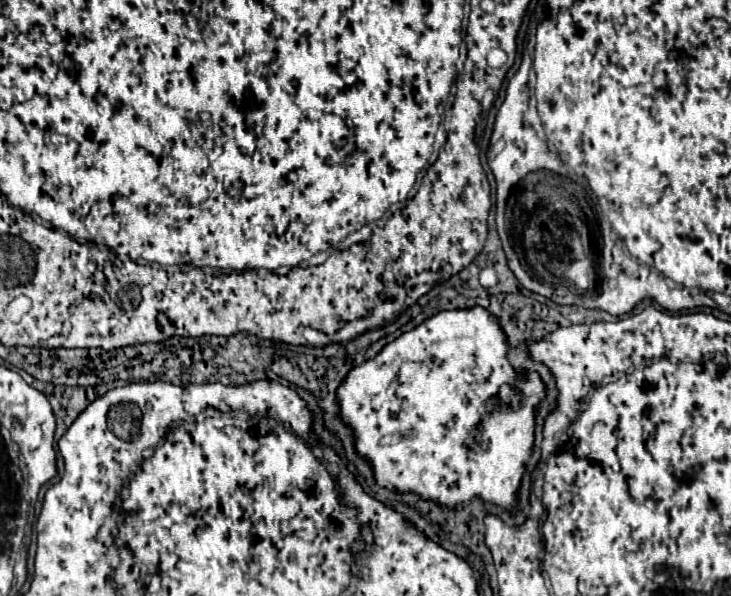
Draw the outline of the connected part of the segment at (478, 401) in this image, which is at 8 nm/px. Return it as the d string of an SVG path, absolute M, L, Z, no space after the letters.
M475 305L467 309L453 309L453 311L439 311L425 319L415 329L401 333L395 341L387 343L373 359L363 361L361 365L353 367L341 385L337 387L337 403L339 403L339 417L345 425L353 429L355 435L355 451L359 457L363 457L371 467L377 485L399 491L399 493L415 493L425 501L433 501L443 509L463 509L471 499L479 497L485 503L495 503L503 507L509 513L515 513L517 505L517 493L521 487L521 479L525 473L525 465L531 459L533 453L533 441L535 441L535 413L539 403L545 399L545 383L541 381L539 373L517 373L517 369L509 363L509 343L507 337L499 325L499 319L489 313L487 309Z

